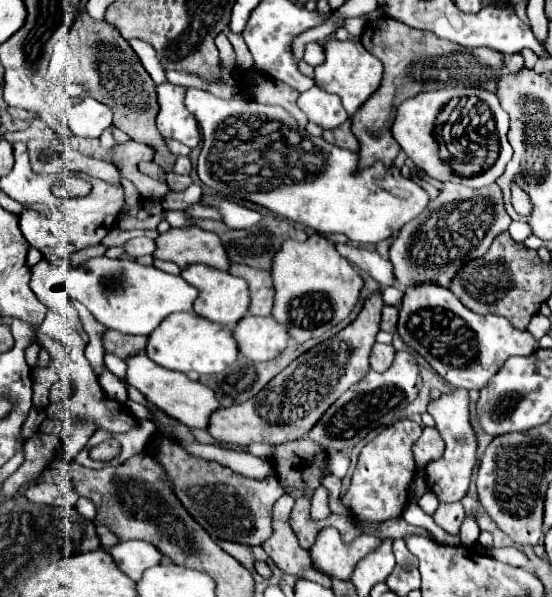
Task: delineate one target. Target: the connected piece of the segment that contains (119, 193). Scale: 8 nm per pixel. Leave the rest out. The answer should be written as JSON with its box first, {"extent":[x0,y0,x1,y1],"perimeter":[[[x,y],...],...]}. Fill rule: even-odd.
{"extent":[21,176,125,262],"perimeter":[[[89,176],[87,180],[93,184],[91,194],[87,194],[85,198],[65,200],[65,202],[71,202],[69,210],[65,206],[63,208],[55,206],[53,212],[47,212],[47,214],[39,214],[35,210],[25,210],[25,214],[21,214],[21,232],[25,240],[33,248],[37,248],[49,262],[67,260],[73,252],[99,244],[107,236],[107,232],[111,230],[113,222],[117,220],[119,212],[125,206],[125,194],[121,184],[109,184]]]}

